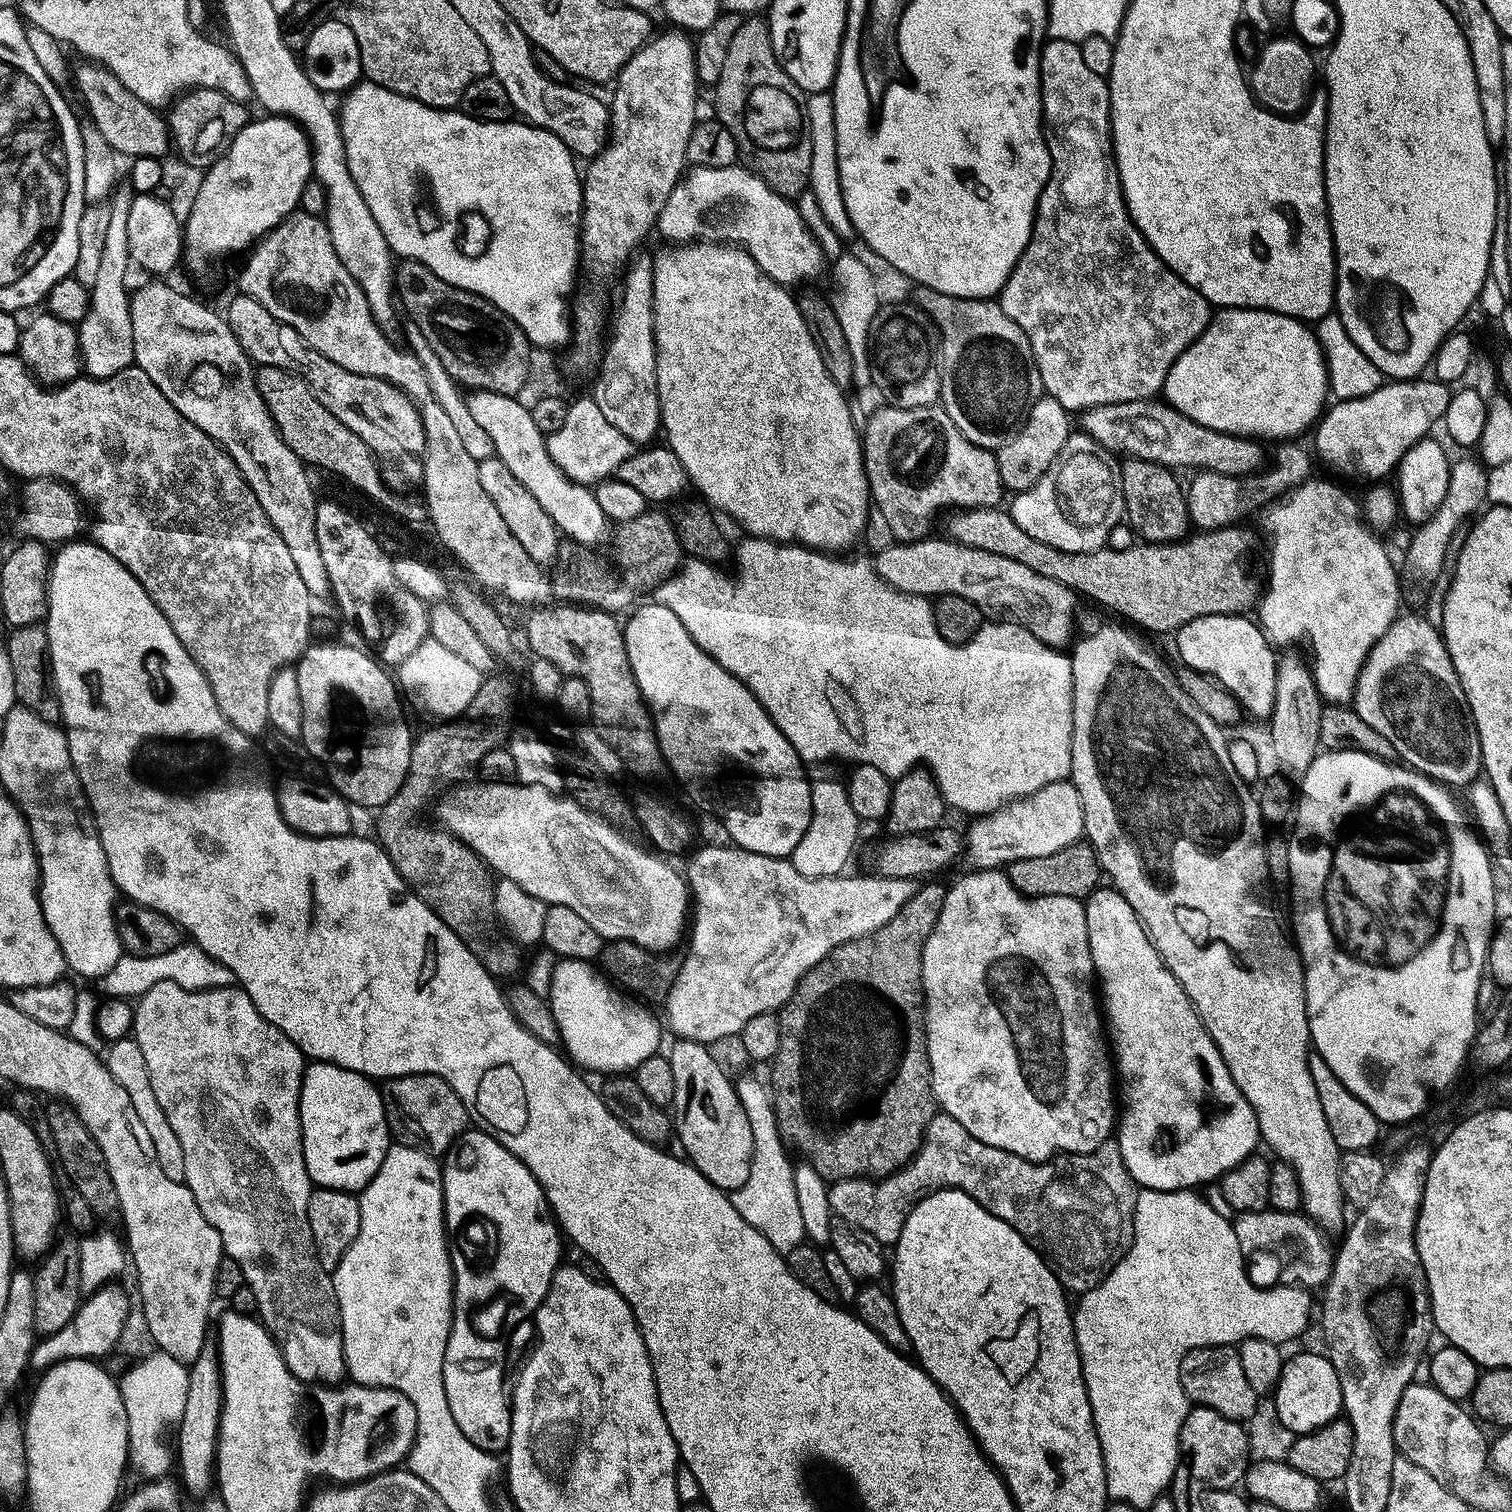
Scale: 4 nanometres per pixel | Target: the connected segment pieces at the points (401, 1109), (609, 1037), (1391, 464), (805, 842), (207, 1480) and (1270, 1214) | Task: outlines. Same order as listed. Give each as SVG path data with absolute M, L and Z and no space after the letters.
M403 1076L383 1085L384 1109L388 1111L388 1131L397 1145L443 1157L469 1131L470 1117L462 1098L437 1076Z
M565 959L554 971L550 1003L563 1049L583 1071L601 1076L629 1075L661 1051L663 1025L642 1005L632 1000L625 1002L612 990L613 985L603 975L597 976L593 968L590 962Z
M1427 379L1402 380L1399 382L1385 383L1374 394L1370 394L1361 400L1341 400L1335 406L1329 407L1319 421L1316 432L1316 448L1314 452L1324 459L1328 468L1333 468L1340 476L1348 480L1376 480L1372 482L1384 482L1400 467L1400 463L1406 458L1407 452L1414 446L1418 446L1420 440L1429 439L1433 435L1436 423L1438 425L1445 419L1447 410L1450 409L1453 393L1449 385L1439 382L1427 384Z
M841 784L815 785L812 790L810 829L793 852L791 862L800 874L808 878L841 875L858 842L860 821L850 802L847 787Z
M212 1338L205 1340L202 1350L199 1352L199 1358L191 1365L190 1371L190 1390L188 1392L188 1402L186 1404L185 1415L178 1426L180 1436L178 1446L176 1444L176 1456L178 1459L178 1468L182 1474L182 1480L189 1492L205 1497L206 1493L215 1481L215 1460L216 1450L219 1448L220 1420L221 1410L224 1405L224 1382L221 1374L220 1364L220 1345Z
M1273 1210L1246 1212L1235 1217L1234 1227L1243 1252L1269 1252L1280 1263L1280 1276L1284 1279L1281 1281L1285 1285L1309 1290L1323 1289L1332 1277L1334 1248L1328 1245L1329 1237L1321 1232L1307 1215Z

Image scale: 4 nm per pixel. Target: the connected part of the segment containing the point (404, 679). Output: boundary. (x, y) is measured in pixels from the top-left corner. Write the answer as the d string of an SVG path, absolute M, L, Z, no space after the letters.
M433 642L422 645L413 656L406 658L406 662L399 665L398 672L399 687L405 693L410 692L430 715L440 716L436 718L444 722L463 716L470 702L474 702L482 683L478 671L465 659L458 658L453 651Z

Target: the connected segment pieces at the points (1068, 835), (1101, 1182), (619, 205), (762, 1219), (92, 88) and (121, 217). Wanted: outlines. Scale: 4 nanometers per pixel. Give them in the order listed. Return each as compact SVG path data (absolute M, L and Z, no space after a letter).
M1068 780L1052 783L1033 795L1027 796L1026 799L1013 801L991 816L975 819L972 824L970 832L966 834L964 860L973 871L999 871L1016 860L1046 858L1071 848L1085 837L1085 811L1082 796Z
M943 1114L932 1119L920 1153L901 1172L880 1179L835 1181L828 1190L829 1206L845 1225L868 1232L883 1246L892 1246L899 1240L900 1231L913 1208L932 1193L945 1190L964 1192L974 1198L978 1206L994 1214L994 1218L1018 1230L1024 1241L1051 1264L1062 1287L1072 1294L1099 1288L1100 1283L1124 1261L1136 1237L1136 1211L1141 1189L1130 1170L1126 1170L1119 1143L1106 1143L1094 1154L1061 1156L1047 1164L1035 1164L1026 1158L1006 1154L1006 1150L986 1146L986 1142L978 1142L962 1122L954 1122L954 1118Z
M670 31L672 32L664 32L661 36L660 33L653 35L620 72L614 84L616 93L610 99L610 139L604 151L588 164L588 172L586 168L586 175L582 180L582 260L586 268L600 276L612 276L620 271L623 273L629 267L630 261L640 252L640 243L651 232L657 231L662 210L666 210L670 194L674 194L689 167L690 134L694 134L698 123L696 99L700 96L700 90L702 91L702 84L697 77L697 45L687 31Z
M752 1078L738 1080L736 1085L741 1111L746 1114L748 1128L754 1136L755 1152L751 1162L750 1179L746 1186L732 1196L732 1205L781 1255L787 1256L800 1248L807 1239L796 1194L795 1165L786 1152L788 1148L777 1122L775 1101L767 1087Z
M84 62L77 72L75 69L74 84L75 80L88 108L91 123L106 139L113 153L128 156L130 160L165 159L166 152L170 152L172 148L171 131L167 119L157 109L142 102L136 94L130 93L130 90L123 86L115 74L94 62Z
M131 181L120 185L110 202L111 223L103 251L102 270L98 282L91 288L92 301L86 318L78 325L80 359L85 373L93 380L108 380L122 370L137 363L134 350L134 322L132 321L132 296L128 292L128 272L132 269L128 221L137 192Z

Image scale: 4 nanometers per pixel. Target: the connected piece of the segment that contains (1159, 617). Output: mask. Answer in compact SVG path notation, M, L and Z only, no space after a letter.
M973 508L960 510L948 519L947 539L956 541L962 547L977 548L989 551L990 554L1001 555L1028 566L1037 574L1061 583L1081 597L1089 596L1096 604L1125 616L1137 629L1145 628L1148 632L1157 632L1164 636L1167 632L1176 634L1180 628L1198 618L1209 618L1210 615L1239 616L1251 613L1257 607L1262 596L1262 584L1248 573L1248 559L1252 552L1248 549L1248 534L1240 528L1231 526L1221 528L1211 534L1192 534L1181 543L1150 544L1141 543L1130 550L1114 550L1102 548L1090 554L1066 554L1066 550L1054 550L1054 546L1046 546L1046 542L1038 542L1038 538L1030 538L1018 522L1014 522L1011 511L1000 508Z

